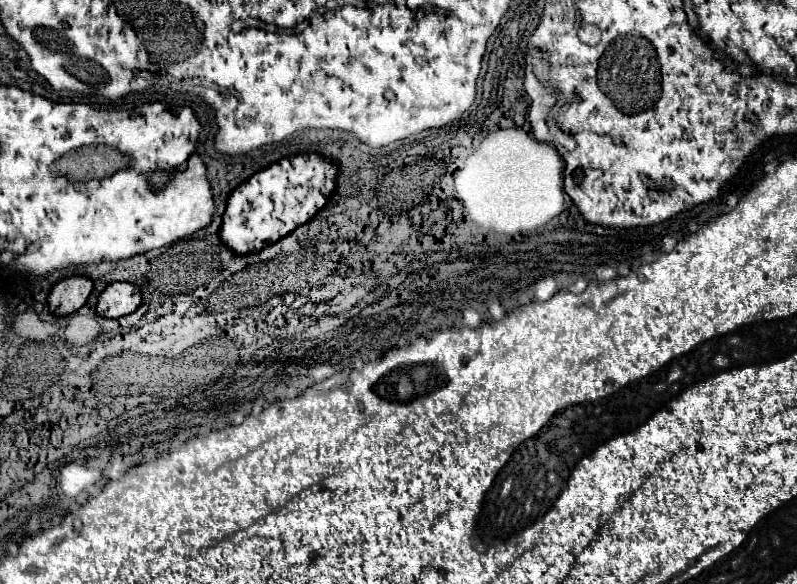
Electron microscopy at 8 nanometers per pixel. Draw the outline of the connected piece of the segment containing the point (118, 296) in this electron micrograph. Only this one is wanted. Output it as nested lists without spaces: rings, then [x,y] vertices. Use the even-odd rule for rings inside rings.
[[[111,282],[97,298],[95,312],[103,318],[121,318],[131,314],[141,304],[141,292],[129,282]]]

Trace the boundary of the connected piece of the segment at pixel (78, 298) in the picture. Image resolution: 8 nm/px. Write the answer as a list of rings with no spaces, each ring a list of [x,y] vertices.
[[[65,278],[55,284],[49,294],[49,312],[53,316],[67,316],[77,312],[93,290],[93,282],[89,278]]]

